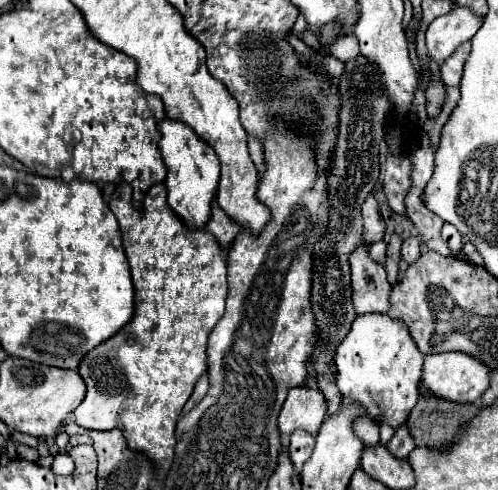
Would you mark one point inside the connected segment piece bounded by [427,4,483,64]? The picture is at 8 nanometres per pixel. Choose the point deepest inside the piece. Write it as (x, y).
(446, 33)

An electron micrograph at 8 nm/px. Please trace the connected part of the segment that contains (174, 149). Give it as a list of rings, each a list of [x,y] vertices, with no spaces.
[[[165,118],[159,124],[161,140],[159,150],[167,166],[167,202],[173,208],[173,212],[181,218],[181,222],[189,228],[203,228],[209,222],[211,216],[211,202],[217,194],[217,182],[219,182],[219,160],[213,148],[203,142],[187,124]]]

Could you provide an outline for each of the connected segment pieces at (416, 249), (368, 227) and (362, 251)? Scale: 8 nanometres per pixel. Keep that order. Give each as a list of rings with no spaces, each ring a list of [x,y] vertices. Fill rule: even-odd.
[[[407,238],[403,240],[403,248],[401,248],[401,260],[405,260],[407,264],[415,264],[417,258],[421,256],[421,242],[419,238]]]
[[[369,196],[363,204],[363,244],[373,244],[383,238],[385,232],[385,222],[379,216],[379,206],[373,196]],[[383,222],[383,226],[381,226]]]
[[[359,246],[351,254],[349,262],[351,262],[351,286],[353,286],[355,312],[387,314],[391,284],[387,282],[385,268],[367,256],[367,246]]]

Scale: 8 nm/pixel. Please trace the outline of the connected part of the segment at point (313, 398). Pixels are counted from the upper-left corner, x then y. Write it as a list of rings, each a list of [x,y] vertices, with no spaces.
[[[295,386],[287,392],[283,408],[279,412],[279,430],[281,434],[291,434],[297,428],[303,428],[311,434],[317,434],[325,418],[325,400],[319,390]]]

